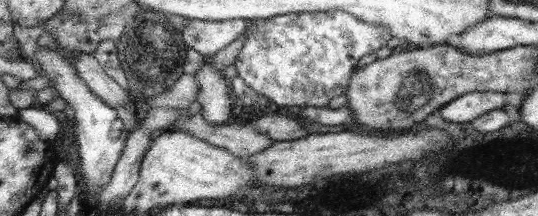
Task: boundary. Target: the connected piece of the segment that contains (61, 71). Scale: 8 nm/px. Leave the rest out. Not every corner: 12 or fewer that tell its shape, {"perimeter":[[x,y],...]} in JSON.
{"perimeter":[[34,50],[74,115],[79,190],[110,182],[128,131],[68,60]]}

